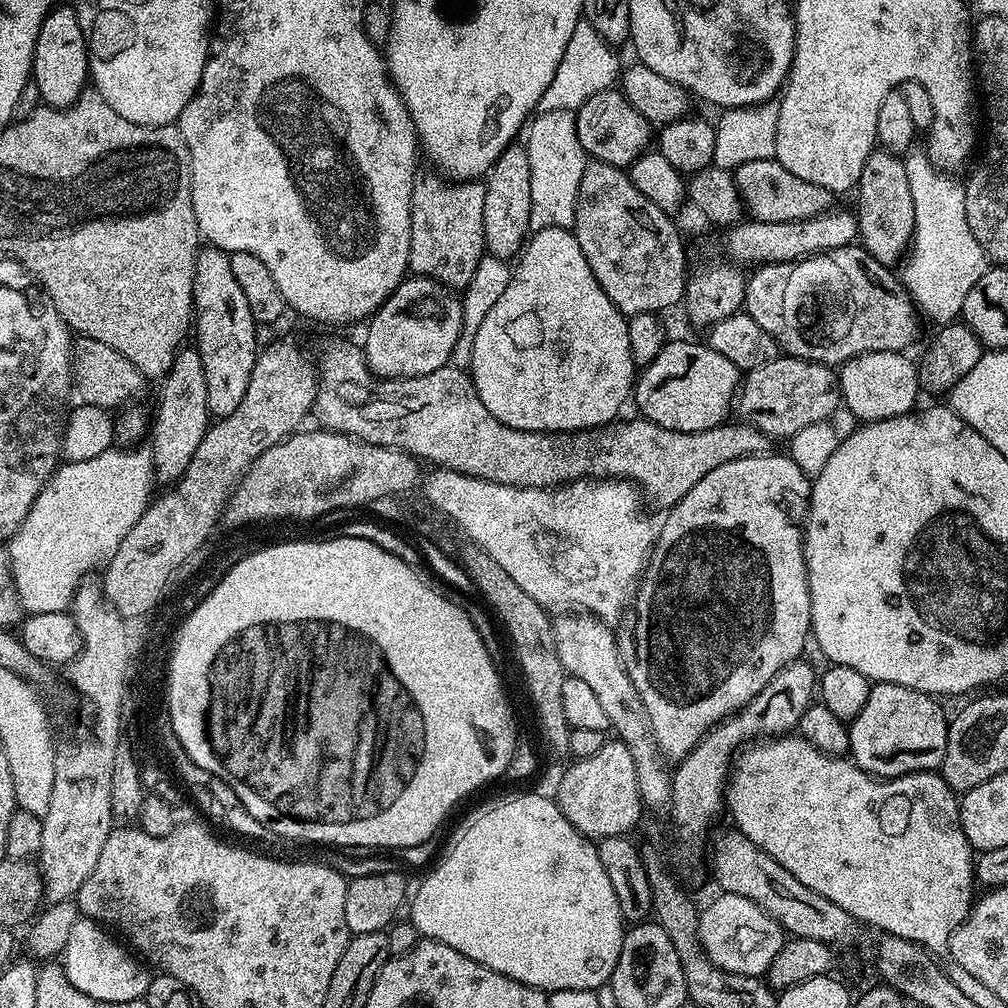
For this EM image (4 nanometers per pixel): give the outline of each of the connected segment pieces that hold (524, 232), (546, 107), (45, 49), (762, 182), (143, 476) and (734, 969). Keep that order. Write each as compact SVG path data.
M513 142L487 173L484 247L487 255L508 262L519 257L530 235L530 154L523 143Z
M582 20L576 24L570 42L567 43L566 52L562 56L562 62L555 71L554 81L550 82L546 93L539 100L538 110L550 112L566 109L575 112L594 94L611 89L620 74L620 65L618 66L618 58L614 52L615 49L606 43L587 21Z
M57 6L48 13L38 30L38 42L34 46L31 79L36 81L41 101L50 108L69 108L90 84L88 70L88 38L82 34L82 26L76 17L75 7Z
M776 159L746 162L734 169L736 189L744 202L744 211L751 219L762 222L794 222L814 218L818 214L829 211L834 204L833 193L825 188L814 186L812 182L802 182L802 178L794 178L786 166Z
M113 446L98 454L98 458L86 458L86 462L69 460L61 463L40 491L22 526L6 544L16 593L25 613L65 611L71 605L77 588L87 577L84 575L95 564L103 565L114 554L114 550L118 550L122 538L130 534L130 526L134 526L134 522L142 518L154 496L152 484L157 483L152 449L148 446L142 447Z
M720 892L700 912L700 944L710 962L730 974L763 977L785 943L786 933L780 923L750 902L750 898Z

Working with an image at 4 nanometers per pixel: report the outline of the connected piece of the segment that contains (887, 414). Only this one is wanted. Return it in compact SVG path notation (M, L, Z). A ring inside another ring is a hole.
M867 352L850 358L839 365L838 383L843 407L866 424L908 415L917 407L916 395L922 392L917 365L904 352Z

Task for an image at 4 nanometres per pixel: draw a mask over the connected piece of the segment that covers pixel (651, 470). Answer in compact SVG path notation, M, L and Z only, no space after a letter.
M332 340L324 348L324 353L321 354L320 360L318 356L318 383L316 386L316 403L314 405L314 420L316 420L321 429L329 432L341 432L347 436L352 436L356 440L362 442L370 442L374 446L386 446L387 448L396 448L400 452L409 452L411 456L416 457L417 461L425 462L429 460L432 466L448 468L452 472L461 472L467 476L477 476L483 480L489 480L495 484L512 484L515 488L555 488L570 484L574 480L582 480L591 477L595 474L597 477L615 478L617 480L627 480L634 482L636 487L640 489L645 497L648 496L663 510L670 510L680 501L687 492L694 490L694 486L698 486L698 482L702 482L702 478L706 478L706 474L710 474L710 470L718 470L718 466L722 466L726 462L734 462L743 456L759 456L769 451L769 437L763 436L759 430L753 428L747 422L725 422L716 428L710 430L702 430L701 432L679 432L678 430L666 430L662 426L658 426L654 422L643 418L635 418L636 420L624 420L605 424L603 428L598 428L592 431L573 432L571 434L556 434L552 435L547 432L523 432L522 430L514 430L510 426L506 426L502 422L498 422L494 418L494 414L490 414L490 410L486 410L486 406L482 406L482 398L478 398L478 390L472 382L472 377L463 368L453 366L445 366L434 370L428 376L419 376L418 378L402 378L401 380L382 380L379 376L375 376L368 368L368 363L364 357L364 349L359 343L351 344L348 340Z

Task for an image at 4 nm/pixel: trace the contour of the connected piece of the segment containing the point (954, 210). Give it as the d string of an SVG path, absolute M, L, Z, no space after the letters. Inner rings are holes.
M909 151L904 160L906 174L910 178L916 229L912 235L910 255L905 257L900 277L922 316L924 311L926 319L944 322L959 313L966 302L966 294L970 294L970 286L974 286L974 282L988 271L990 261L978 238L974 238L970 222L966 222L964 184L952 177L955 175L937 167L923 151L916 151Z

